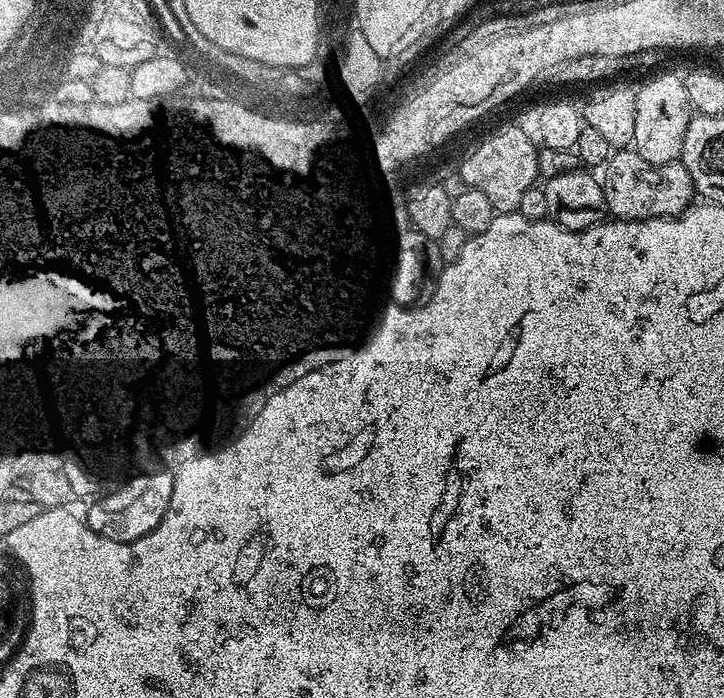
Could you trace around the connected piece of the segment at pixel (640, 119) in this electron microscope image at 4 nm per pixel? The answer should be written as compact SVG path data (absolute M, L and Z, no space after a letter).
M664 72L653 75L644 85L636 88L634 102L634 151L642 154L651 164L671 164L680 160L682 142L690 126L694 109L686 94L684 76L676 72Z

